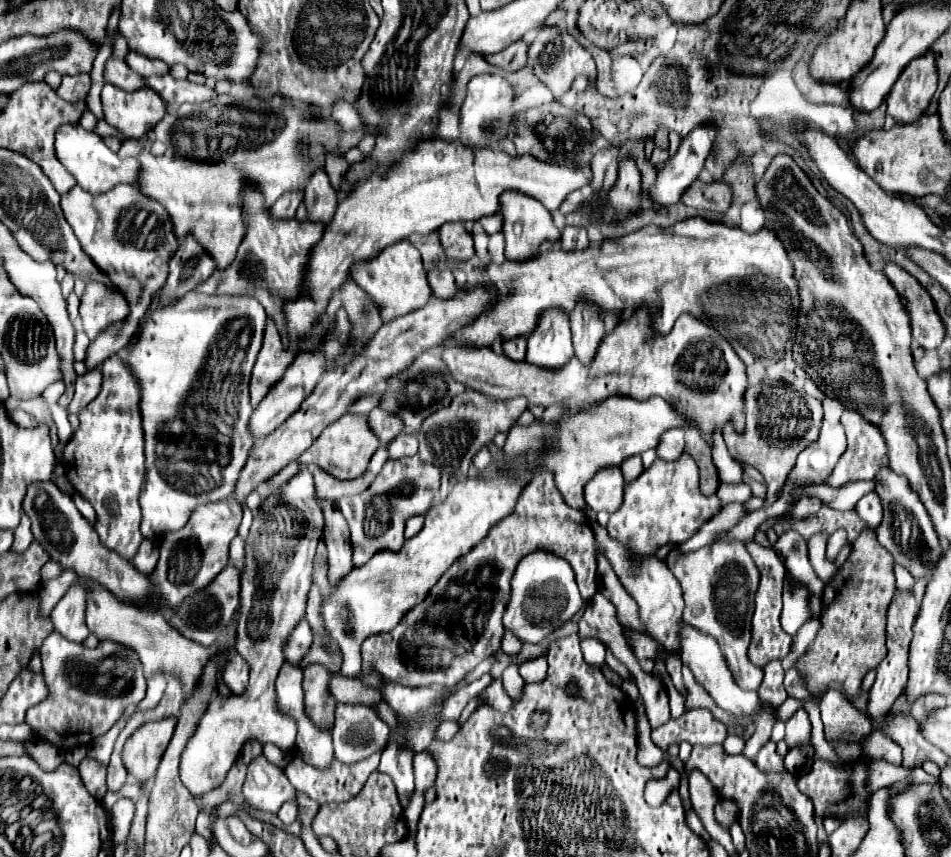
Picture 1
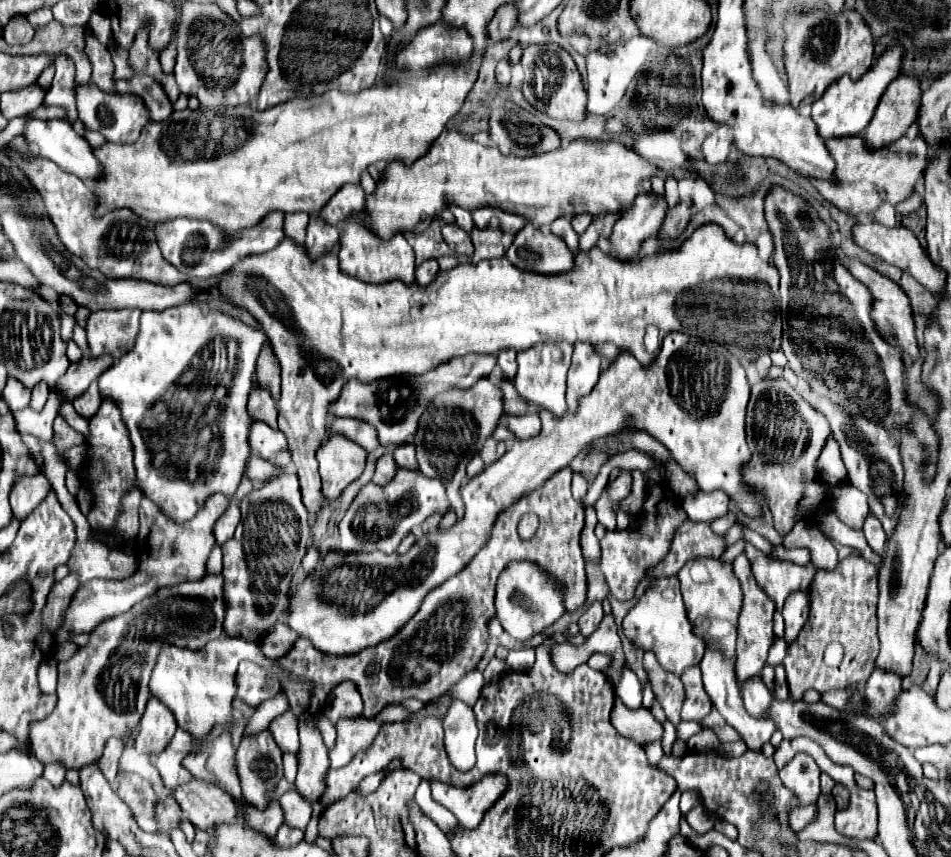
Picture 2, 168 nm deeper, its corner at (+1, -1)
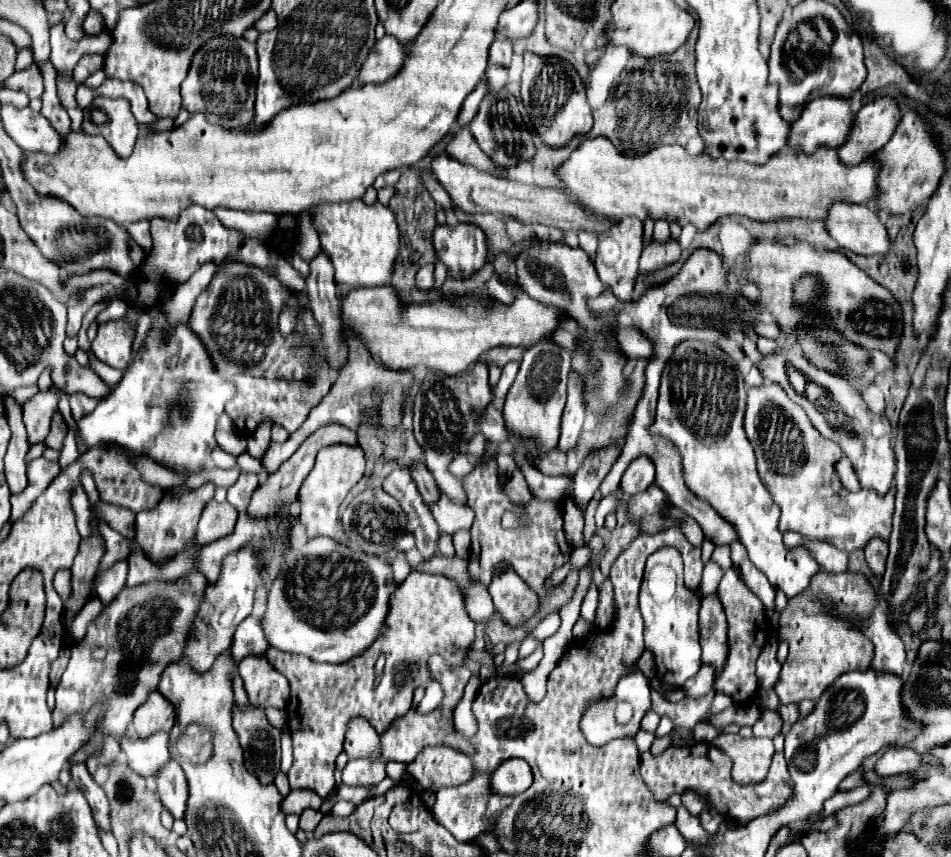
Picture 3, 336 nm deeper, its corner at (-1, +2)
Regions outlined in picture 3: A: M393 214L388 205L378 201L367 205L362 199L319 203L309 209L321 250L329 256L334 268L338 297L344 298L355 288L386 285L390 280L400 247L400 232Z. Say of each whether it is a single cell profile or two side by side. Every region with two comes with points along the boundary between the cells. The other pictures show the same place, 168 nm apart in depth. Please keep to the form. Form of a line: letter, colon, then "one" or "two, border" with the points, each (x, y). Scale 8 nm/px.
A: one

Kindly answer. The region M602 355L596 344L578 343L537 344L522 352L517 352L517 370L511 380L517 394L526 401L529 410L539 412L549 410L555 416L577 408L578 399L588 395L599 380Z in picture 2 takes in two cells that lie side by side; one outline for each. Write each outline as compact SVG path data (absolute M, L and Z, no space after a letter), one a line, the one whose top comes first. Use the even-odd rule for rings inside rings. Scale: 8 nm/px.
M587 341L574 343L566 381L566 403L569 410L577 408L578 399L593 390L600 377L602 362L602 355L596 344Z
M555 343L537 344L522 352L517 352L517 370L515 377L511 380L517 394L526 401L529 410L539 412L549 410L555 416L560 416L567 410L566 389L567 376L572 362L574 344Z

